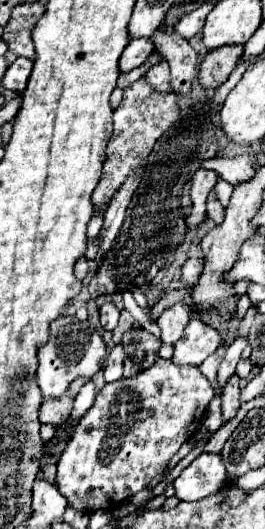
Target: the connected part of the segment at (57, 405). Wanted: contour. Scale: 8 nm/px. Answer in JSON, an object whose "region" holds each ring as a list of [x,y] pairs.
{"region":[[[78,378],[76,382],[72,382],[68,386],[68,390],[60,398],[44,398],[42,408],[40,408],[40,422],[42,424],[52,424],[52,426],[64,424],[68,420],[68,416],[70,416],[72,402],[74,402],[76,394],[80,392],[80,388],[86,382],[88,382],[86,378]]]}

